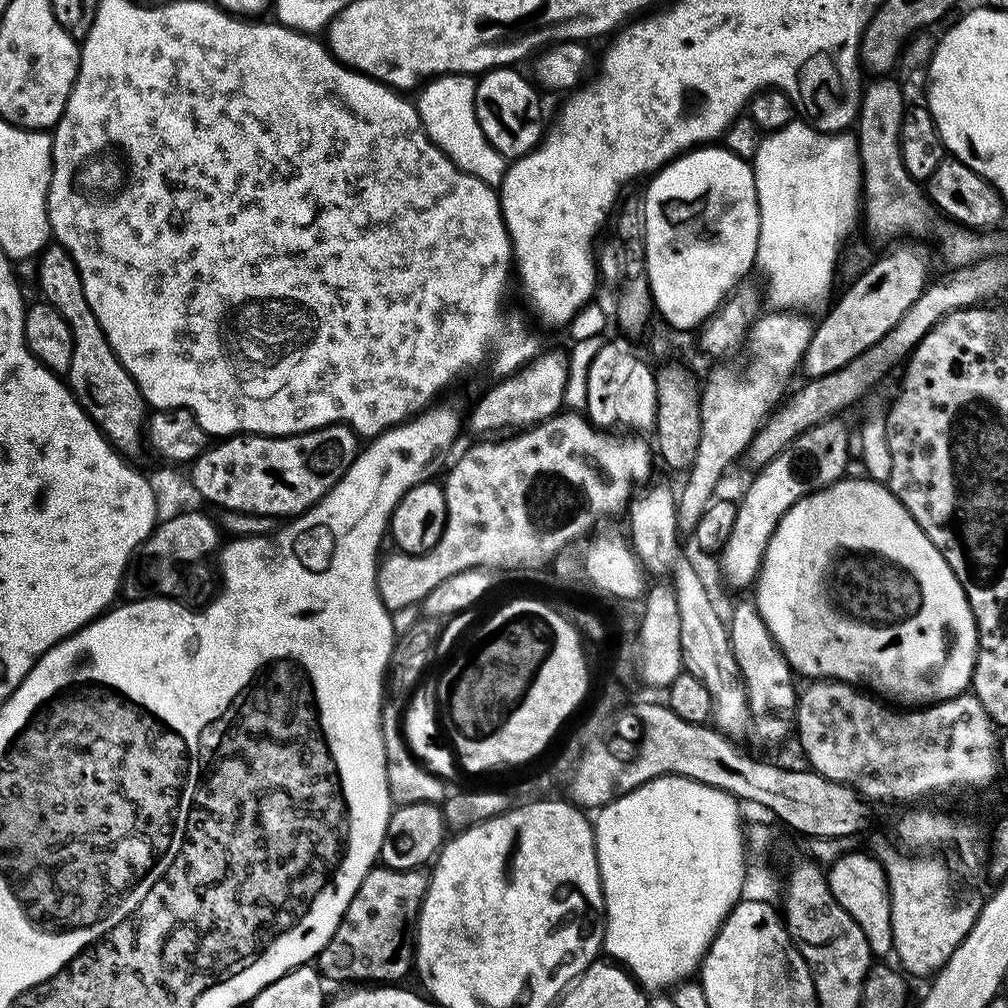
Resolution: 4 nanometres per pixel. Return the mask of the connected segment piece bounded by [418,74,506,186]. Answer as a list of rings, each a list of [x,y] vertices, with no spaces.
[[[468,74],[435,77],[419,89],[418,111],[424,131],[464,172],[487,184],[498,186],[504,181],[506,161],[482,134],[476,117],[476,80]]]

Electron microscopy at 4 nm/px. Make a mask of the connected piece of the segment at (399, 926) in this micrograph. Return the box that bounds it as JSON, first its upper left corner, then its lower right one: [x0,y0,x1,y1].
[318,866,428,986]

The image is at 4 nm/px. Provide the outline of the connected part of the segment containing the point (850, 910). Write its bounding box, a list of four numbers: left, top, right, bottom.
[827,852,893,958]

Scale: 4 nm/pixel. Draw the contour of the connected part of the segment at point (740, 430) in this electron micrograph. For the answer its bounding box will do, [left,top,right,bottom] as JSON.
[676,310,814,532]

